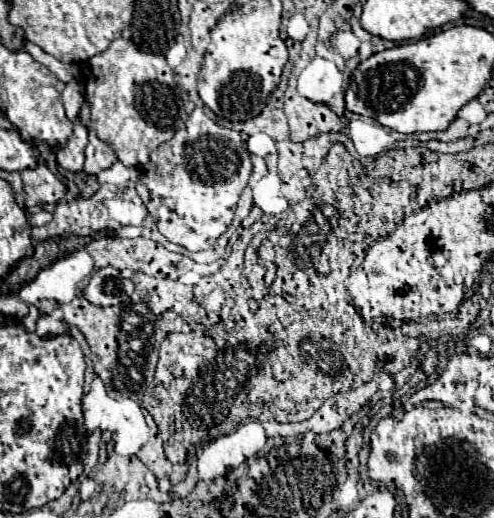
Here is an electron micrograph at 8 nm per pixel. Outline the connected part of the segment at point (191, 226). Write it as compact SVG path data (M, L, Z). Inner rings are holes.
M196 108L188 116L186 126L178 130L174 138L170 142L164 142L162 146L158 146L158 150L150 154L150 162L142 168L140 180L136 182L136 190L144 206L148 208L150 216L154 218L158 230L172 244L184 246L188 252L198 252L210 248L232 224L234 210L244 186L248 184L250 170L252 166L250 166L248 150L242 146L240 134L230 128L218 126L204 114L202 108Z

